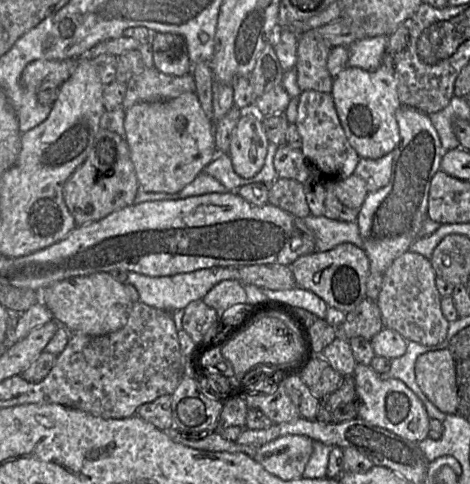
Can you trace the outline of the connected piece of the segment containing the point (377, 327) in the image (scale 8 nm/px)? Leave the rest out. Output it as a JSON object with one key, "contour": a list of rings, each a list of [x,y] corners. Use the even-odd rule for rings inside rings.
{"contour":[[[365,299],[351,312],[346,313],[344,322],[338,330],[337,338],[350,340],[362,337],[371,340],[383,329],[381,314],[374,300]]]}

